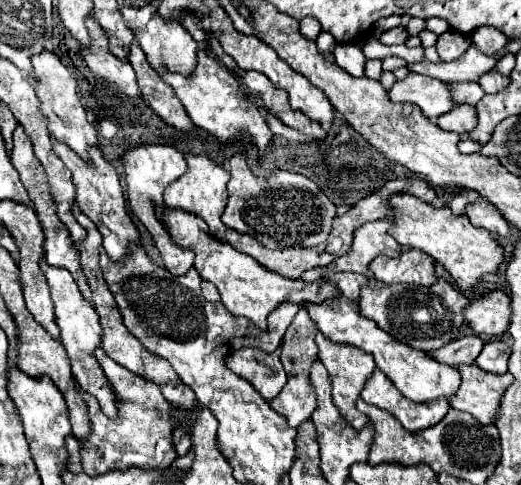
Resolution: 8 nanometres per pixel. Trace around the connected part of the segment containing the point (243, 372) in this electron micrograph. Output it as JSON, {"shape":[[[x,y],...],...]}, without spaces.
{"shape":[[[244,346],[244,348],[232,352],[232,354],[226,358],[226,366],[228,366],[232,372],[236,372],[238,376],[246,378],[268,402],[270,402],[272,398],[276,398],[276,396],[280,394],[282,386],[286,384],[286,372],[284,372],[282,362],[280,362],[280,348],[270,354],[270,352],[264,352],[264,350],[260,350],[260,348],[246,348],[246,346]]]}

